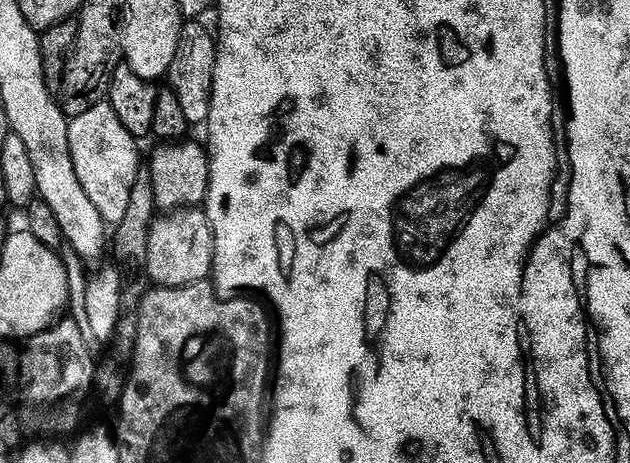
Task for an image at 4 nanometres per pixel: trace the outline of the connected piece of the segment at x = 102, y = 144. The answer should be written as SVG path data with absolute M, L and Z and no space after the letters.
M106 102L92 103L81 107L78 114L69 119L68 141L70 158L74 162L74 174L86 190L86 198L94 202L94 210L104 219L105 225L115 226L122 219L130 199L130 186L134 184L136 171L142 166L142 156L136 149L137 137L130 134L118 122L118 114Z

